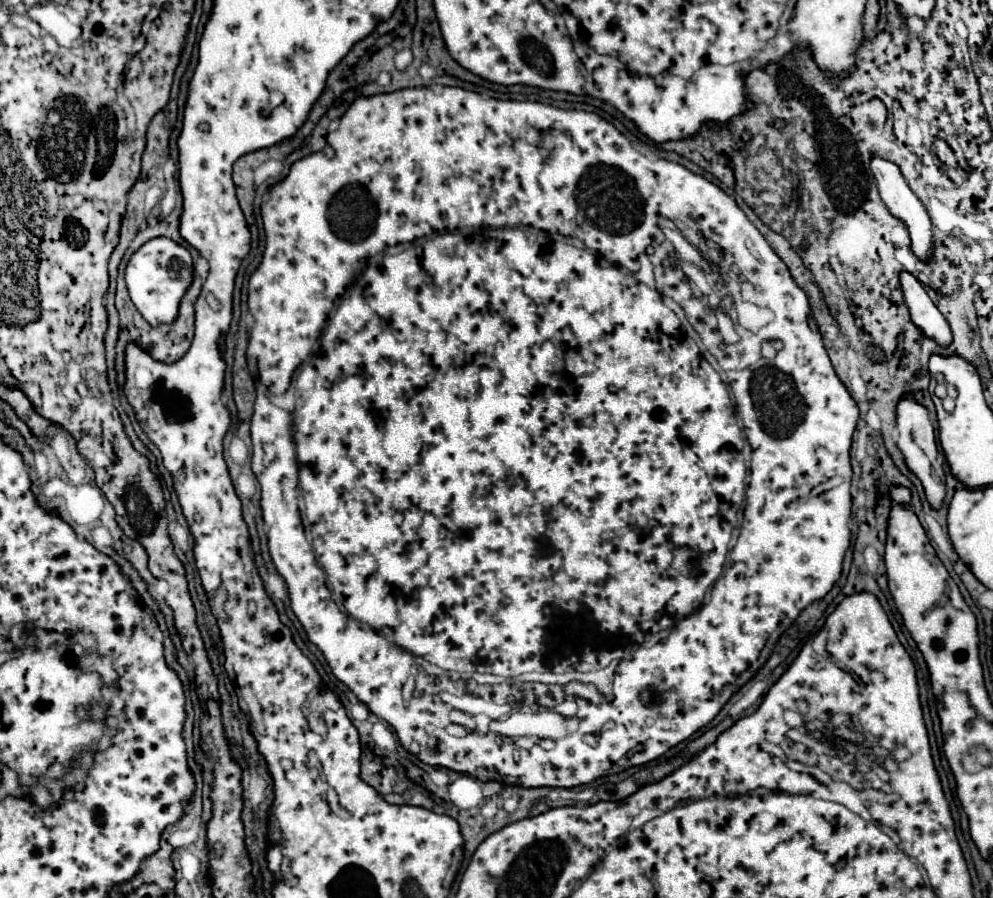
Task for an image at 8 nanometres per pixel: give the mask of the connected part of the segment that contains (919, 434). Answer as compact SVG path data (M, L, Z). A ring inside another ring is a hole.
M905 397L897 407L897 429L899 429L897 447L901 449L909 471L915 473L917 479L921 481L921 485L925 489L925 499L931 505L931 509L941 509L943 499L945 499L945 491L943 491L945 473L937 463L939 451L937 451L937 443L935 443L935 429L933 429L933 423L929 419L927 409L921 407L919 403L915 403L913 397Z

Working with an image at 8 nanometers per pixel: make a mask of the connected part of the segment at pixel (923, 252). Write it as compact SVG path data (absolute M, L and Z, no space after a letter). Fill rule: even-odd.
M875 157L871 161L871 171L877 179L877 185L879 185L879 193L881 193L881 199L883 203L887 205L887 209L891 211L893 217L897 217L899 221L905 223L907 231L909 231L909 239L911 239L911 251L915 253L915 257L919 261L925 261L929 263L931 257L933 257L933 231L931 231L931 221L929 221L929 215L925 211L925 207L921 205L919 197L909 189L909 185L905 183L899 167L891 161L885 161L881 157Z

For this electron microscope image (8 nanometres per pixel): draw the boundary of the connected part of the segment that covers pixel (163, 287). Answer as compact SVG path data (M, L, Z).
M157 237L147 241L143 247L139 247L133 257L127 263L127 271L125 271L125 281L127 281L127 289L131 295L131 301L135 303L135 307L139 309L151 309L151 313L155 315L155 323L173 323L177 313L179 313L179 303L183 299L183 295L187 293L191 281L193 281L193 259L191 253L171 241L166 237Z

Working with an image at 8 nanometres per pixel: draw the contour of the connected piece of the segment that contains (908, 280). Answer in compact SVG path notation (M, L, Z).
M901 273L899 279L905 303L911 313L911 321L927 339L933 339L939 347L949 347L953 341L951 327L945 321L945 317L939 313L939 309L931 303L929 295L923 291L923 285L911 273Z

